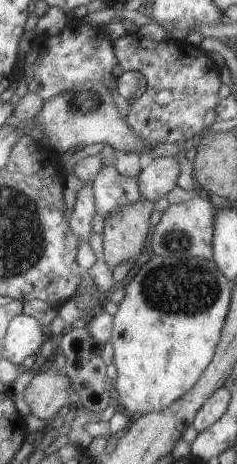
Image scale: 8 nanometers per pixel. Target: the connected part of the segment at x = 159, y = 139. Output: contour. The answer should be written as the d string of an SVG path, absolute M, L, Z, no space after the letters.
M127 33L112 41L117 57L119 71L140 71L146 78L147 85L144 93L139 98L129 99L129 112L124 119L136 132L136 135L144 144L155 147L158 143L180 143L186 141L198 132L204 132L216 121L216 104L219 102L221 67L212 59L212 54L203 50L200 46L193 46L186 41L174 41L164 39L154 41L139 33Z

